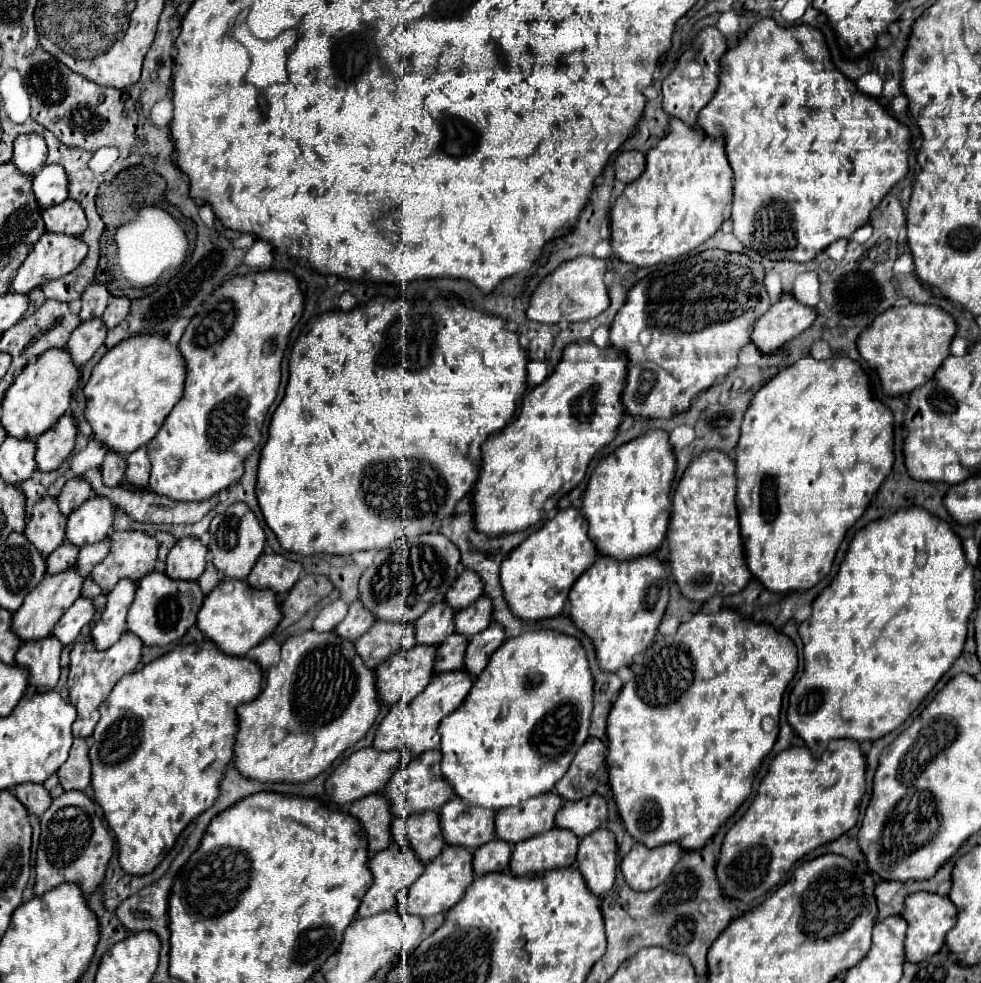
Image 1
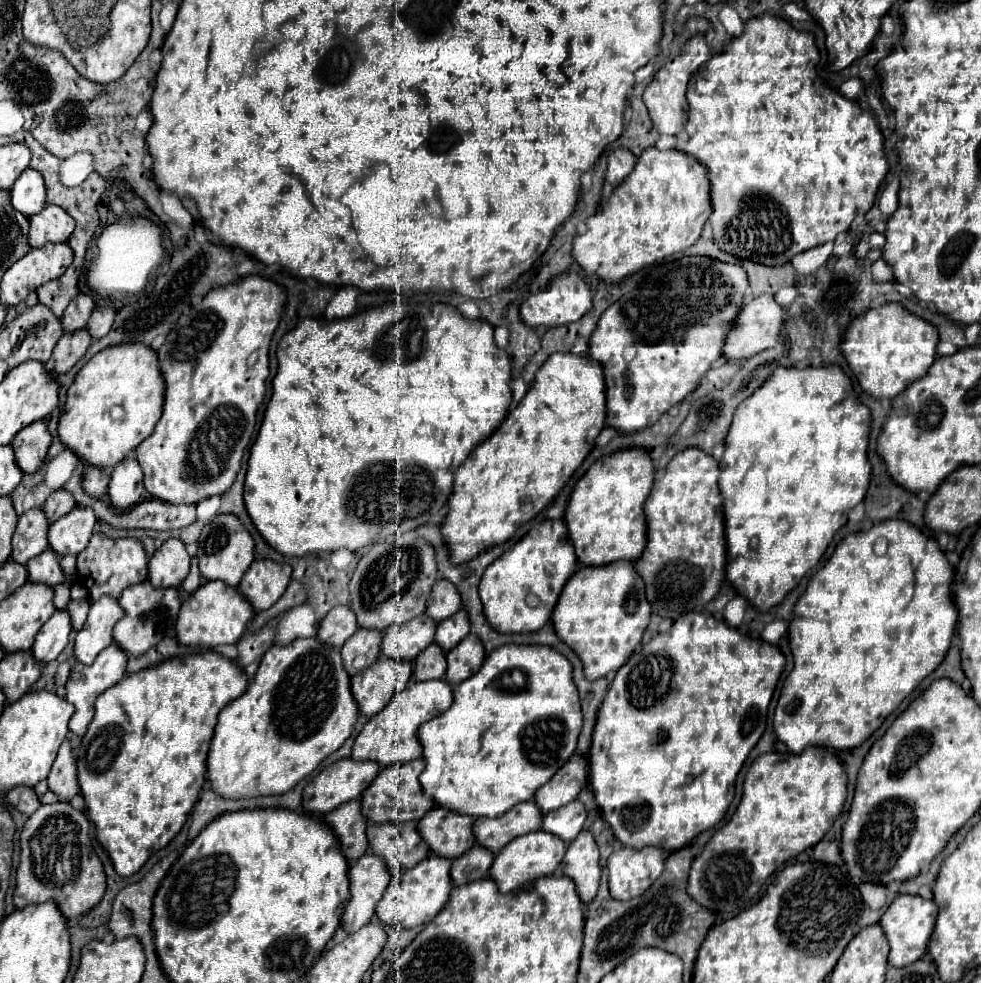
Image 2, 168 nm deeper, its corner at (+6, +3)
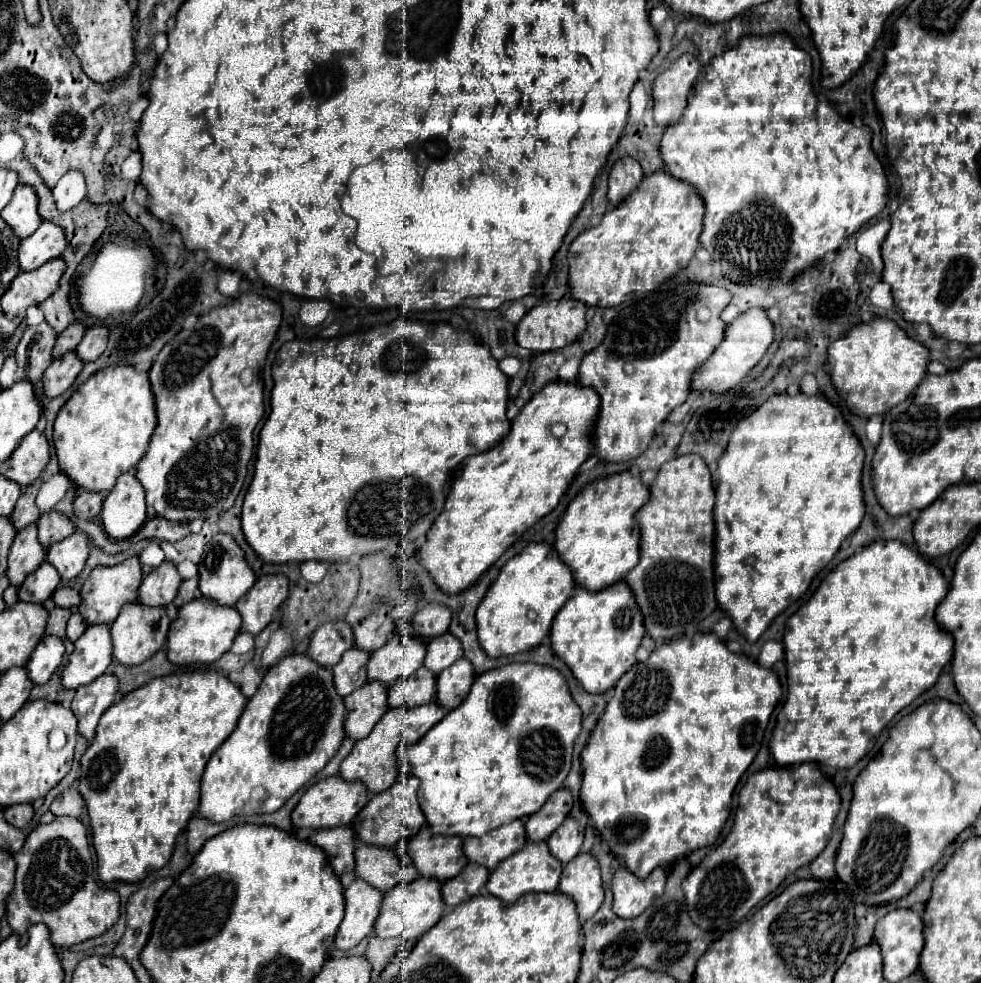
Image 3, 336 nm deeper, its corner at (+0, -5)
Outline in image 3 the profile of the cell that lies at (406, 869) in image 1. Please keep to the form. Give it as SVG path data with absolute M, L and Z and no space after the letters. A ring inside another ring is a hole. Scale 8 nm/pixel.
M356 877L350 887L346 887L346 917L340 923L340 929L334 939L334 945L338 949L348 951L374 931L374 923L380 915L382 897L382 891L376 891L376 887L368 885L360 877Z

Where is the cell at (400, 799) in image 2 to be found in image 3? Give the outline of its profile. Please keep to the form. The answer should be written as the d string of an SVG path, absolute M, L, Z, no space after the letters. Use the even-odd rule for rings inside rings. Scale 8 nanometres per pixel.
M410 775L404 781L394 783L386 791L372 795L368 805L352 821L352 829L356 831L358 839L368 845L396 847L404 837L412 837L416 831L420 831L420 827L426 823L426 817L418 805L418 797L416 797L418 787L420 787L420 779Z

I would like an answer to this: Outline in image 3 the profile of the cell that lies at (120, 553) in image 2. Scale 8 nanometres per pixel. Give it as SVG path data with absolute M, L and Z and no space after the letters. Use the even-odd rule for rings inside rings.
M136 555L128 557L126 561L122 561L120 565L114 565L114 567L98 565L92 569L90 577L82 585L82 591L80 591L82 605L78 609L88 625L112 623L124 603L132 603L138 599L140 583L142 583L142 569L140 569L140 559Z

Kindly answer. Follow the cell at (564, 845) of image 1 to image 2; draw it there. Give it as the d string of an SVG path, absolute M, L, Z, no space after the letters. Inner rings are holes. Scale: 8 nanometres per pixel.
M532 831L526 833L514 841L510 841L510 845L506 845L496 857L494 863L490 867L490 877L498 883L500 891L514 891L518 887L524 887L528 883L534 883L540 877L552 875L558 865L562 863L566 853L566 845L562 843L562 839L558 839L556 835L548 835L546 831Z

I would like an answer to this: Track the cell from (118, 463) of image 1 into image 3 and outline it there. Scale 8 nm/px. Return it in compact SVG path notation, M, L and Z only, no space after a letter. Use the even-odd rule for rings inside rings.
M78 491L78 497L74 501L74 513L80 519L96 519L102 513L104 493L92 493L92 491Z

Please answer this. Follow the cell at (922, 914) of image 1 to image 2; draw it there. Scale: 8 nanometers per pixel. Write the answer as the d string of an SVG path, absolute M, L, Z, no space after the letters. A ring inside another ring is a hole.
M898 895L892 905L886 909L886 913L880 917L878 925L882 927L888 945L890 945L890 955L888 963L892 967L906 967L914 961L918 961L926 953L926 945L930 939L930 933L934 929L938 907L932 901L926 901L918 895Z

